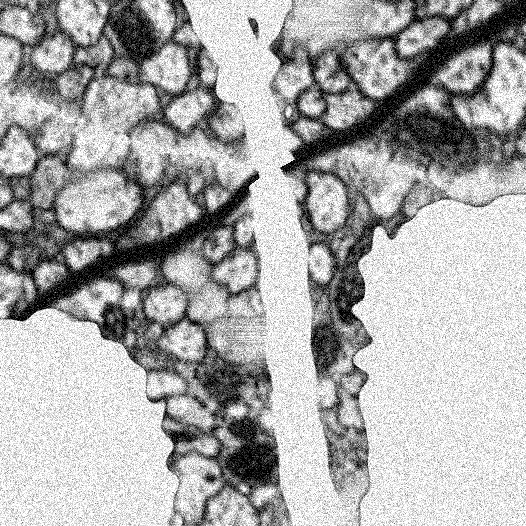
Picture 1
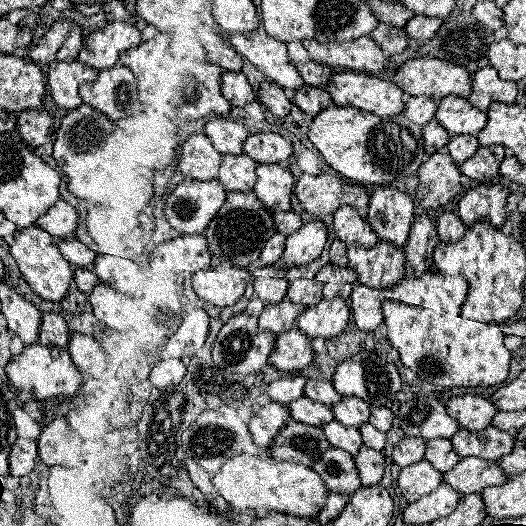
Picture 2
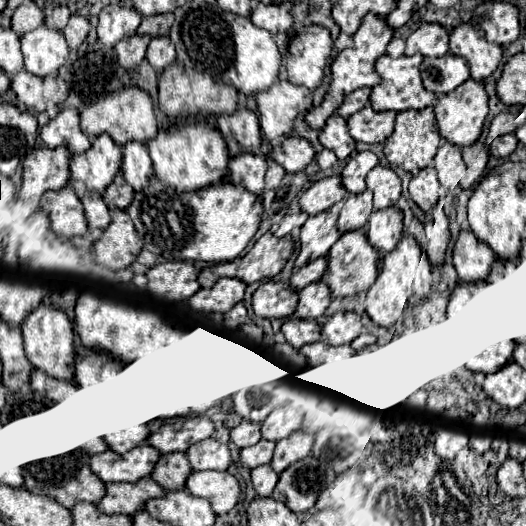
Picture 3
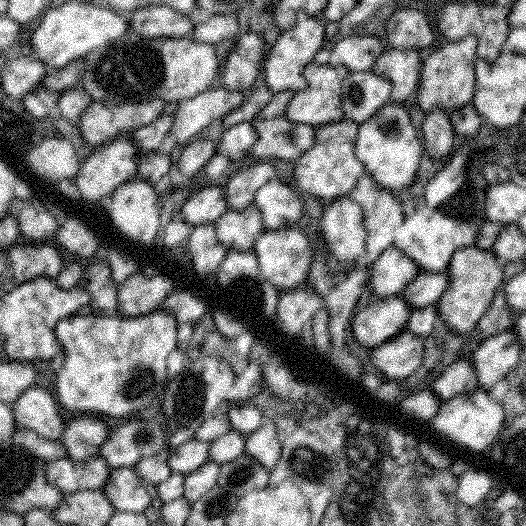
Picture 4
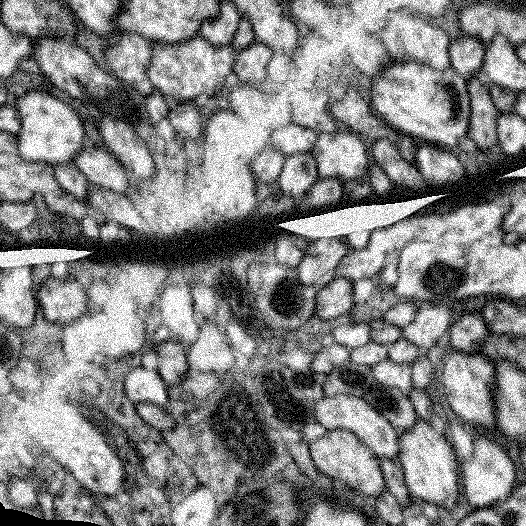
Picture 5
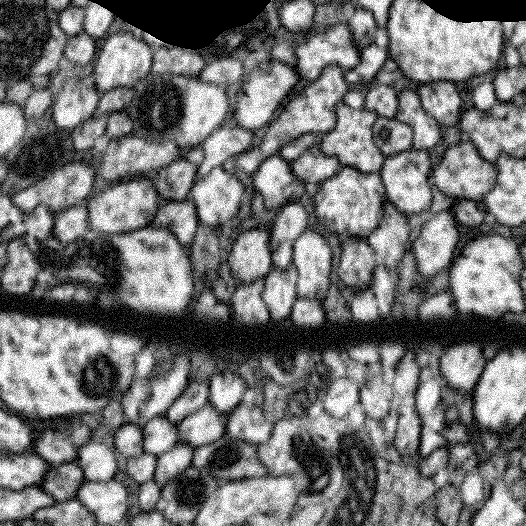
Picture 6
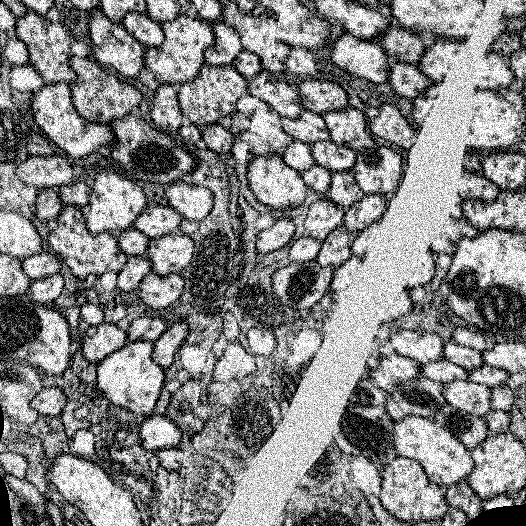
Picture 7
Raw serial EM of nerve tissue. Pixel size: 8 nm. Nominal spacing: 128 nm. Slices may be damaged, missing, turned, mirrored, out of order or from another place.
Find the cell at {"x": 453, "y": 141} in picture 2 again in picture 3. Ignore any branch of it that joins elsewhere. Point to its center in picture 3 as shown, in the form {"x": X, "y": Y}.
{"x": 95, "y": 209}

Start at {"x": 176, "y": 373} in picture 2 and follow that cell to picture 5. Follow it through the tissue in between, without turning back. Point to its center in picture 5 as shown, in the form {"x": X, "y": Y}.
{"x": 245, "y": 344}

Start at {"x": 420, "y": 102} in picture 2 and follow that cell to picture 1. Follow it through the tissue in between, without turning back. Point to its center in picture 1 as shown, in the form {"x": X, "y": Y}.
{"x": 56, "y": 139}

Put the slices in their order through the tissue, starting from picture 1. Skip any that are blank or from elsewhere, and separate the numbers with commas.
1, 7, 5, 6, 3, 4, 2

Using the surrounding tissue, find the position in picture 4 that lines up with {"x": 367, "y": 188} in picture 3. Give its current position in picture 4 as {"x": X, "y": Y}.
{"x": 256, "y": 202}

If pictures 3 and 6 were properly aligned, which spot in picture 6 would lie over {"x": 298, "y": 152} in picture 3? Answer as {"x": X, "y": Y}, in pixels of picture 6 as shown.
{"x": 228, "y": 194}

